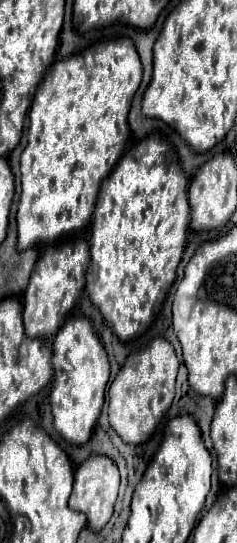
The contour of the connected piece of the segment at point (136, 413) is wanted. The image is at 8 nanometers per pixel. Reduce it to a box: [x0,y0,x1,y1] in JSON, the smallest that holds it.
[109,337,179,445]

